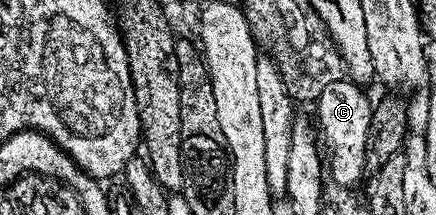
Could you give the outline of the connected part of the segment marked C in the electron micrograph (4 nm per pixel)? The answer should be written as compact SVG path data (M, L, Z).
M343 79L336 83L328 83L322 94L318 96L316 108L316 125L320 130L321 140L330 148L328 155L328 177L338 185L354 185L366 173L365 143L368 140L372 101L365 97L363 86Z

